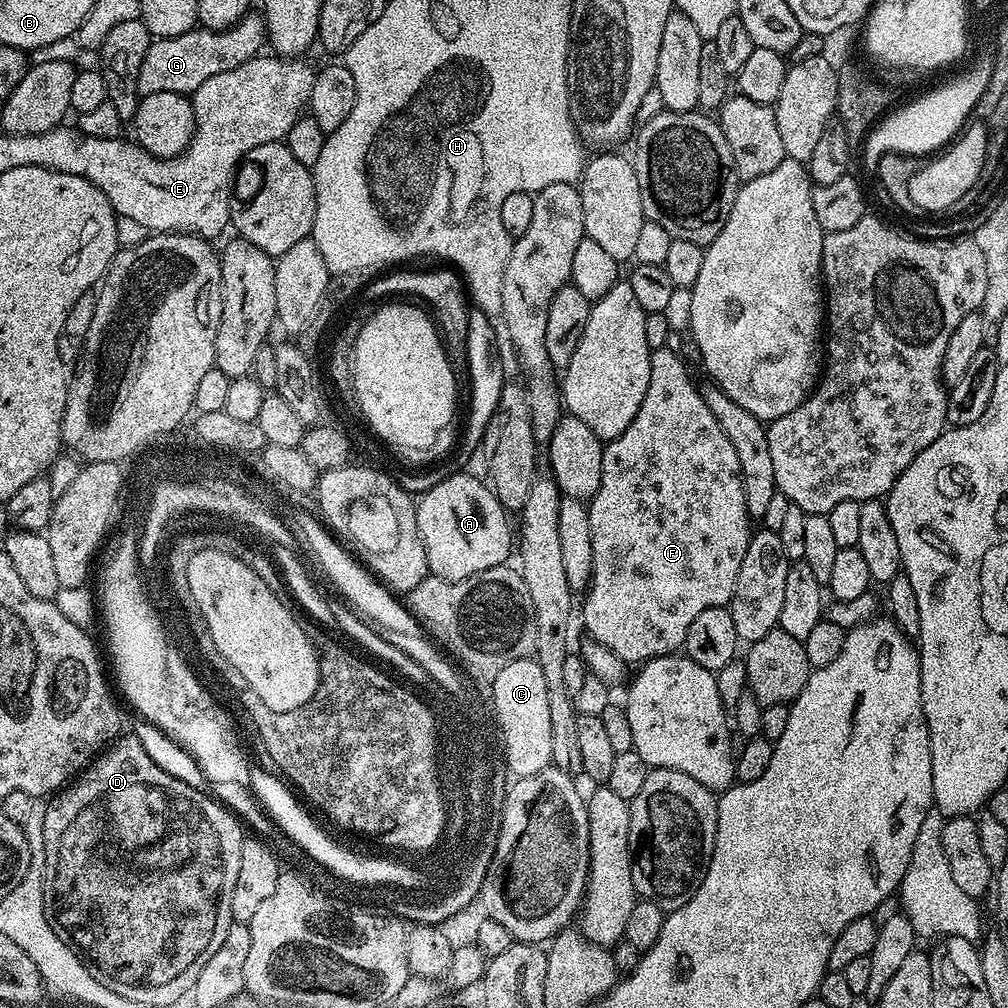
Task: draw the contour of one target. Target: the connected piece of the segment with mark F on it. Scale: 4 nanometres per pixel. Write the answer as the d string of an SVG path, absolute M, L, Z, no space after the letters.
M668 346L652 349L650 386L646 386L646 398L642 398L642 406L638 406L638 414L634 414L634 422L630 422L630 426L626 426L626 430L622 430L618 438L604 444L602 486L598 486L598 494L594 494L588 504L590 546L594 548L594 560L590 587L586 592L588 597L584 600L584 628L591 639L612 650L628 666L632 664L639 666L645 660L679 653L683 649L690 622L694 622L694 618L698 618L702 610L731 605L734 586L738 582L738 570L742 570L742 558L746 558L746 546L750 535L750 521L742 490L738 454L734 454L734 446L730 446L730 438L722 434L722 426L718 426L718 418L710 414L710 406L706 406L703 391L698 384L696 388L695 382L688 377L683 362L670 349L671 347Z

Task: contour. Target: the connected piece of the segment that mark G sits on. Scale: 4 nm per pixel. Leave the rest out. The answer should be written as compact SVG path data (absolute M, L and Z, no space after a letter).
M249 14L239 20L233 28L205 28L197 26L186 34L178 34L169 40L153 39L146 50L146 58L142 58L142 70L138 70L138 86L136 91L141 96L173 92L188 96L196 92L206 78L214 78L214 74L222 74L226 70L234 70L234 66L242 66L242 62L250 62L261 55L266 44L264 18L260 14Z

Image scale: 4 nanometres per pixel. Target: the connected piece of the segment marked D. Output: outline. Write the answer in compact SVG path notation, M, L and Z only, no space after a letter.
M133 734L119 737L103 754L97 755L87 769L79 773L59 794L51 797L46 810L44 841L46 842L46 870L44 871L44 909L46 918L66 942L78 954L78 958L90 970L102 986L122 994L122 998L134 998L134 1002L146 1002L149 1006L172 1004L175 1000L187 997L202 974L202 966L210 962L214 950L222 946L226 930L234 923L230 910L230 898L234 898L234 882L238 882L238 861L242 847L242 835L238 833L239 824L234 824L225 811L211 795L203 796L196 788L191 788L184 780L171 776L165 765L156 765L142 748Z

